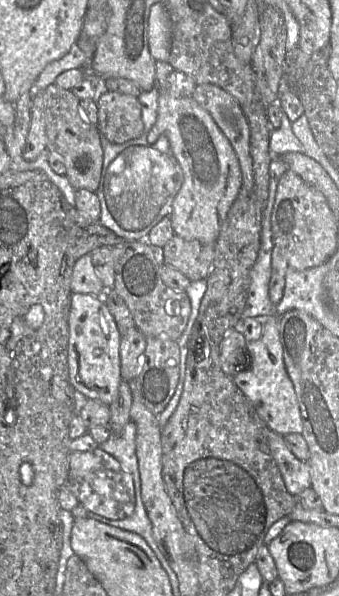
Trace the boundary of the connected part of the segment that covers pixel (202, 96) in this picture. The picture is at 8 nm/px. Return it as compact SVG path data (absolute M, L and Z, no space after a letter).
M213 84L197 85L192 98L211 115L233 147L242 174L240 191L252 192L254 176L250 154L250 128L241 106L231 94Z

